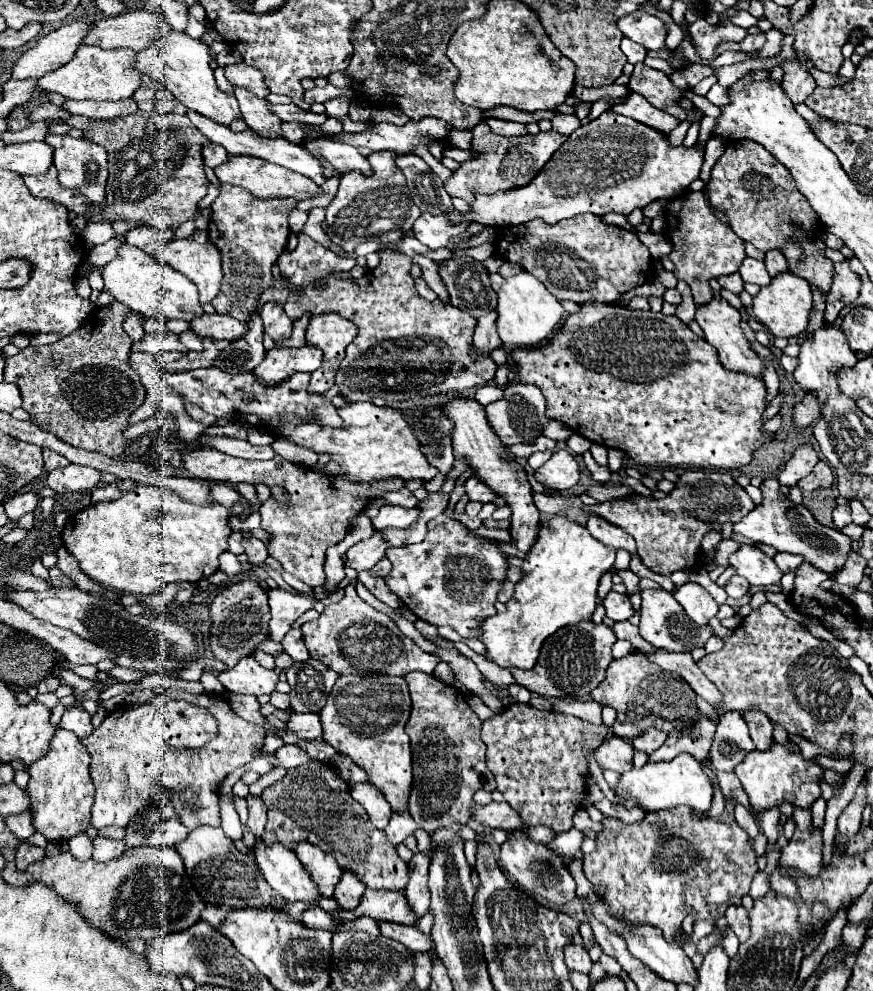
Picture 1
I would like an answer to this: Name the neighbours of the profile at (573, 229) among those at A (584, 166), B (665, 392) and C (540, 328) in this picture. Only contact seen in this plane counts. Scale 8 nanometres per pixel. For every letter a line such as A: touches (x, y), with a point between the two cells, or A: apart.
A: touches (551, 223)
B: touches (597, 301)
C: touches (542, 283)

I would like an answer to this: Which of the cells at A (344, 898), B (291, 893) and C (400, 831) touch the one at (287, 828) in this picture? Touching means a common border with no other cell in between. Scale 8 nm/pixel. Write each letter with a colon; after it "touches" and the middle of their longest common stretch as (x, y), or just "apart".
A: touches (357, 876)
B: touches (275, 842)
C: touches (388, 838)

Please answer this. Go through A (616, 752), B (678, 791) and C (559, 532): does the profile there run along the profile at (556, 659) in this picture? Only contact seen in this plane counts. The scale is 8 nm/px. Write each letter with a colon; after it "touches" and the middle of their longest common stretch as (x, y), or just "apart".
A: apart
B: apart
C: touches (545, 642)

